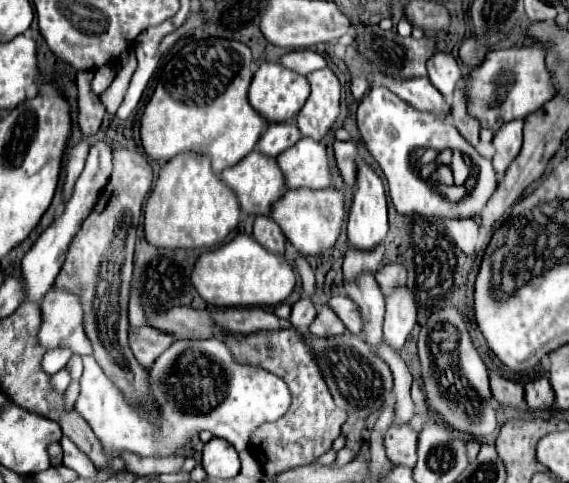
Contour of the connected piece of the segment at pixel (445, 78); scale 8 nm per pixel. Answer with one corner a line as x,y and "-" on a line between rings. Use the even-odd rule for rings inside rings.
436,51
430,57
430,61
426,63
426,67
428,67
428,77
434,83
434,87
444,97
452,97
456,83
462,79
462,71
460,71
456,59
450,53

